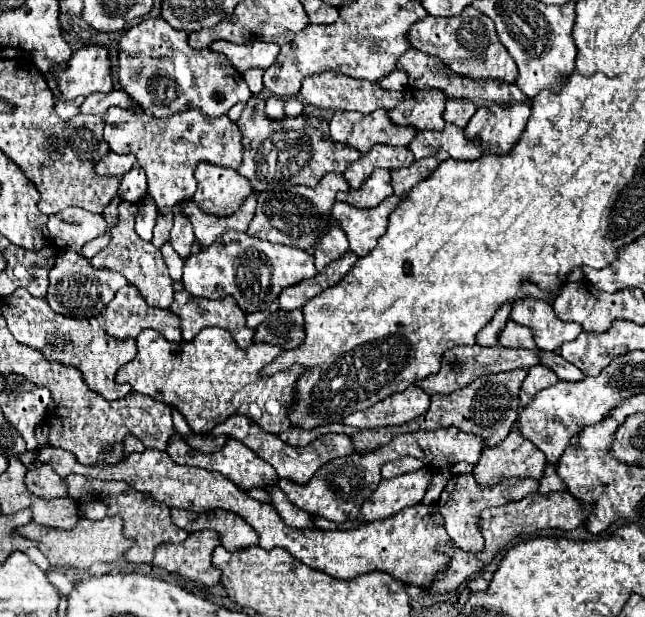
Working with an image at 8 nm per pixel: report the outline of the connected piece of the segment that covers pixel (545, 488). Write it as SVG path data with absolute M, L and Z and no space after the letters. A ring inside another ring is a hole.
M547 463L545 465L545 471L543 471L543 477L539 481L539 493L551 493L551 491L563 491L565 489L565 483L559 479L557 471L555 471L555 465Z

